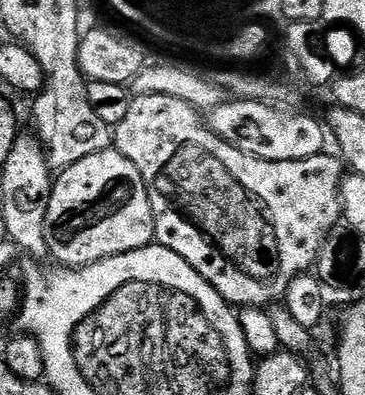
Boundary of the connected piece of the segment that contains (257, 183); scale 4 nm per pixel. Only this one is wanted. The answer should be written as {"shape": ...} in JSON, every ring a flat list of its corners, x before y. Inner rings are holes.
{"shape":[[138,95,130,98,127,117,123,117,123,121,119,121,119,125,112,128,111,139,115,144,115,150,123,157,127,157,127,161,131,161,135,165,135,169,139,169,139,173,147,185,147,197,151,201,153,234,156,242,162,247,179,253,179,257,183,257,183,261,187,261,187,265,191,265,191,269,195,269,195,273,202,275,225,298,225,302,234,308,259,307,265,309,270,305,280,304,286,298,288,286,291,285,293,279,306,274,316,264,321,243,342,222,343,163,336,154,333,156,329,155,330,153,322,153,315,157,307,157,303,161,260,159,251,153,243,153,243,149,235,149,235,145,219,138,207,126,206,120,202,118,197,108,191,106,187,101,179,101,177,97,163,97,162,95]]}

